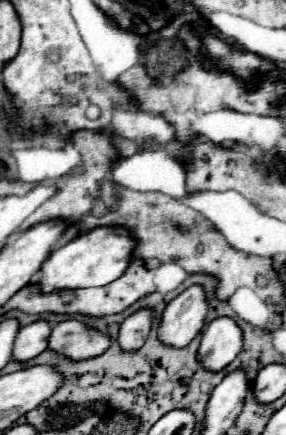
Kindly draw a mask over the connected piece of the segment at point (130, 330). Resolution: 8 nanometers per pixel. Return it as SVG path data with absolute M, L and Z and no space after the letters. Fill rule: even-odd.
M142 309L142 311L126 317L124 323L120 325L120 333L118 333L120 349L126 353L138 351L144 345L148 333L150 333L150 327L152 327L152 311L148 311L148 309Z

